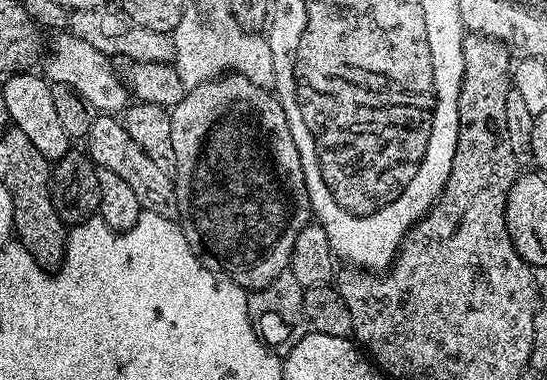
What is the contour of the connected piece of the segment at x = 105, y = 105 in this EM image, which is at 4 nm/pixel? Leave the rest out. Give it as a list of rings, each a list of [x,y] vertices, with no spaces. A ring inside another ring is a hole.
[[[65,31],[53,41],[53,54],[46,56],[43,61],[44,76],[53,83],[67,83],[73,85],[75,91],[94,110],[105,115],[117,115],[130,104],[130,87],[124,80],[117,78],[113,70],[114,62],[103,51],[95,51],[91,43],[83,43],[83,39],[74,37],[72,33]]]

